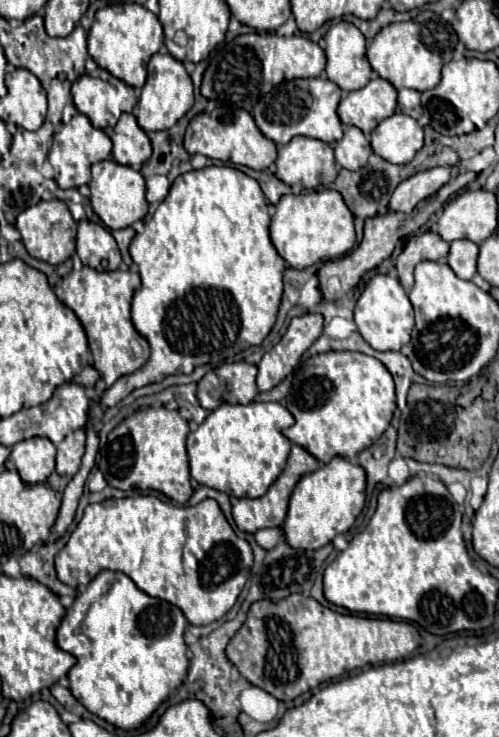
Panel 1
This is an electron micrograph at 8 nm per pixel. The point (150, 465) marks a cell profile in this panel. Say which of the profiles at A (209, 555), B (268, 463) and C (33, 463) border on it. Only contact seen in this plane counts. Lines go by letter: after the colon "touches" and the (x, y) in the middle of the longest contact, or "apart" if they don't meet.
A: touches (175, 502)
B: touches (187, 457)
C: apart

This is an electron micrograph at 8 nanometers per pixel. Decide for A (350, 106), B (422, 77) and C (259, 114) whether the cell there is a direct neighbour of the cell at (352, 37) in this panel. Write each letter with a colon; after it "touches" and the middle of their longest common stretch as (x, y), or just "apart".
A: touches (359, 88)
B: touches (368, 60)
C: touches (334, 83)

